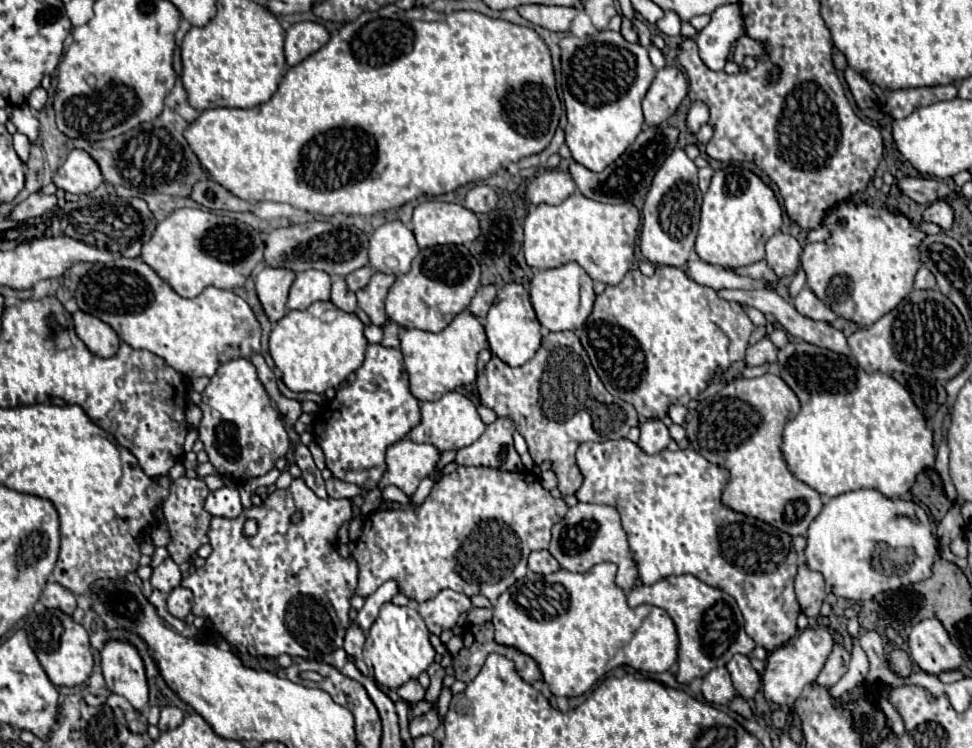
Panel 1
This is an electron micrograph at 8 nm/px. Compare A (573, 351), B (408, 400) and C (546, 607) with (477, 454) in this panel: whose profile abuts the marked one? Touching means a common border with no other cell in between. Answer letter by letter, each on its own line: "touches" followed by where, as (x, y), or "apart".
A: touches (509, 418)
B: apart
C: apart

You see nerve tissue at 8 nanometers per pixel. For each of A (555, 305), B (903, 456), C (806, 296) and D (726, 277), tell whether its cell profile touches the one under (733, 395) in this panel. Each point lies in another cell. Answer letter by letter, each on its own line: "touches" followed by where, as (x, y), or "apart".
A: apart
B: touches (781, 437)
C: apart
D: apart

